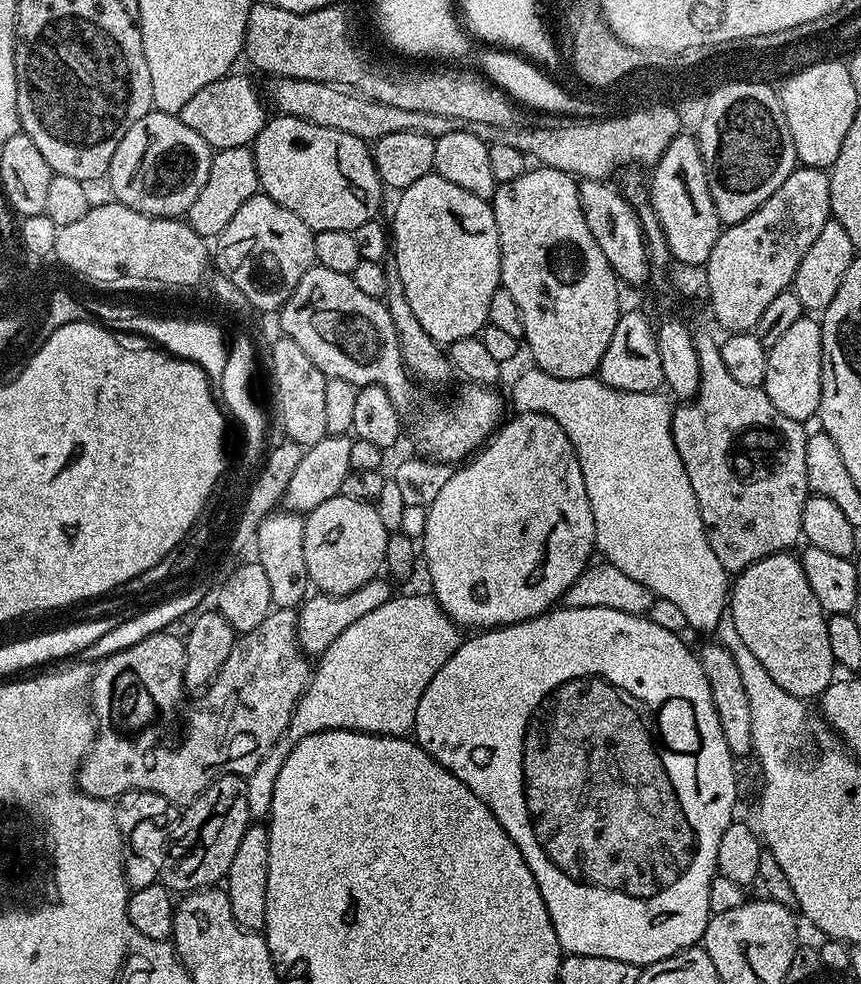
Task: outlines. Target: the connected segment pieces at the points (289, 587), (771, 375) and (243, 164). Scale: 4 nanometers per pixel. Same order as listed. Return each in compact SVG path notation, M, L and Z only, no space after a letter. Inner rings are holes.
M275 510L265 517L257 530L254 556L262 570L266 570L266 578L270 581L270 598L276 608L299 609L310 592L304 549L304 522L305 517L294 511Z
M805 314L801 316L786 335L778 338L774 346L768 349L766 358L766 378L764 392L774 402L775 408L786 418L794 418L801 422L815 417L820 410L822 394L822 330L820 320ZM812 319L812 320L811 320Z
M251 147L221 148L213 151L206 186L198 190L198 198L194 198L186 213L188 225L202 237L215 238L222 230L226 230L226 226L230 226L230 218L238 214L242 202L259 192L260 179Z

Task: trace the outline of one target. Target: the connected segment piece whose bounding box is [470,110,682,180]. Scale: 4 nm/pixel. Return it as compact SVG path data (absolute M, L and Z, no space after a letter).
M650 111L640 115L631 113L629 120L601 119L599 122L560 122L557 128L499 128L486 122L474 122L470 131L489 146L501 144L522 150L537 165L562 170L573 178L608 180L623 164L655 166L682 129L676 125L676 116L670 111Z

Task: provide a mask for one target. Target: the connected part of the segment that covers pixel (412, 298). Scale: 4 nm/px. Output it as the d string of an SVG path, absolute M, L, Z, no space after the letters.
M429 174L418 178L418 182L410 182L396 200L396 209L392 212L392 224L390 220L390 240L394 245L394 266L398 270L398 278L402 278L402 290L406 290L406 302L410 302L410 310L418 318L422 330L434 338L434 342L441 346L447 346L458 342L458 338L470 338L484 331L488 324L490 314L490 298L494 298L494 290L501 287L500 283L500 243L498 242L498 222L494 222L491 203L478 194L470 194L470 190L462 190L462 186L454 186L454 182L446 182L446 178L435 174Z

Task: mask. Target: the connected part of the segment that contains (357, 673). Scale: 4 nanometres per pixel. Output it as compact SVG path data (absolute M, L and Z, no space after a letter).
M393 595L378 610L370 610L370 614L362 614L358 622L346 626L328 649L318 657L314 664L312 678L308 689L302 694L298 706L278 743L262 758L258 770L247 777L246 806L249 817L260 822L272 811L274 798L274 782L278 778L278 770L282 770L282 762L288 757L288 751L294 744L310 734L318 734L326 730L350 730L351 732L369 732L375 736L407 737L416 727L418 702L430 686L430 678L446 666L446 662L458 650L462 643L461 625L452 623L452 619L440 609L435 596L400 596Z

